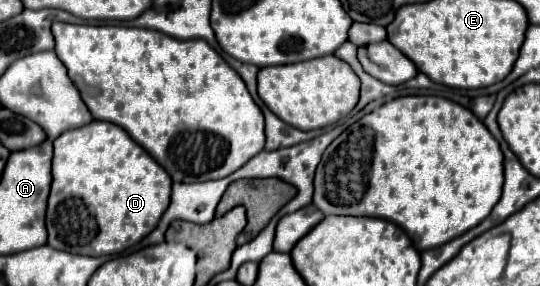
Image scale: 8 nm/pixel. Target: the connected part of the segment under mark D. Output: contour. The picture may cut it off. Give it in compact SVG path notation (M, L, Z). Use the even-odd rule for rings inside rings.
M92 121L84 127L76 127L64 131L54 141L54 161L52 161L52 191L48 199L46 213L46 229L48 229L48 245L60 251L76 253L76 255L110 255L120 253L132 245L136 245L142 237L146 237L160 221L162 213L170 205L170 187L172 179L140 145L136 145L128 133L104 121Z

